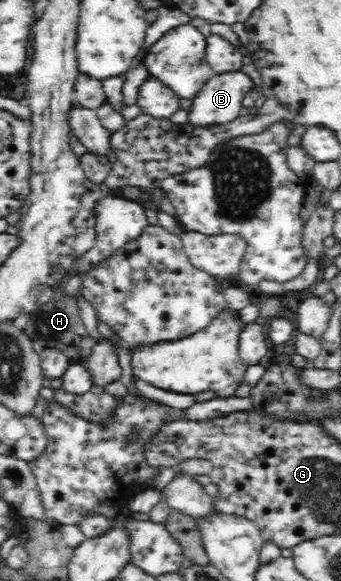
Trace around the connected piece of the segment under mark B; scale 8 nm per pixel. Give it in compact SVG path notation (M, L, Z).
M240 68L216 73L193 98L187 112L189 123L194 126L212 126L212 124L224 124L234 120L241 115L245 96L253 94L254 88L252 78Z

